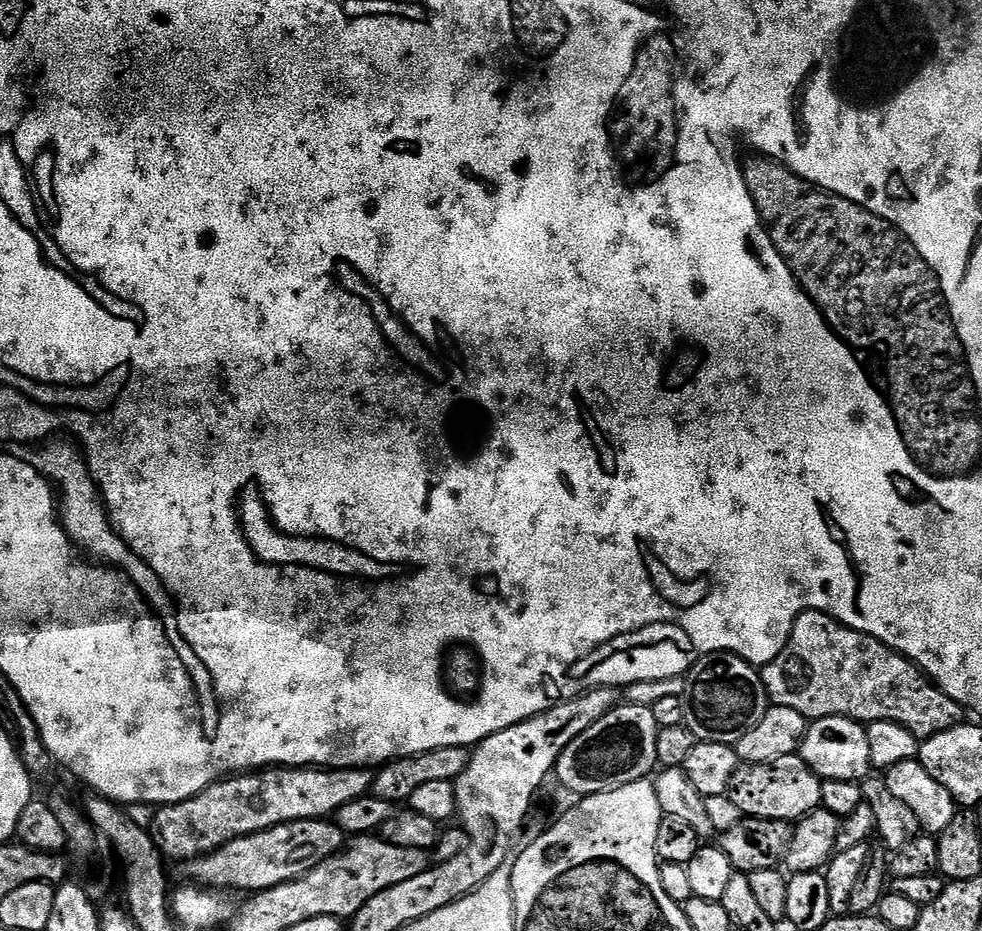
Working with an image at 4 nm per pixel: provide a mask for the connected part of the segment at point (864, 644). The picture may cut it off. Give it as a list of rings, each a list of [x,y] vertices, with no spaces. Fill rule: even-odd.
[[[801,612],[794,622],[786,646],[778,654],[778,658],[763,665],[762,675],[769,701],[775,706],[798,710],[798,714],[805,716],[809,722],[831,716],[848,716],[851,720],[859,720],[865,725],[885,720],[906,726],[906,730],[910,730],[918,738],[927,738],[942,730],[950,730],[966,720],[966,709],[954,702],[954,698],[947,696],[920,671],[919,666],[901,652],[878,642],[878,638],[839,624],[825,612]]]

